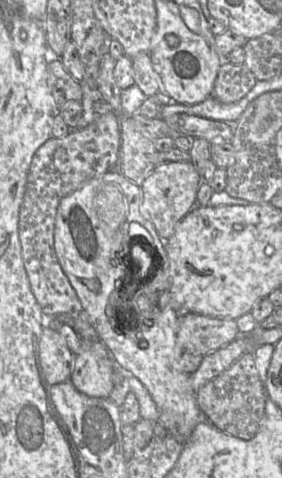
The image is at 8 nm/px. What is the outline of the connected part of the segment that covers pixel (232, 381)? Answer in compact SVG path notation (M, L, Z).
M253 353L242 355L227 370L203 385L196 393L204 419L234 437L250 440L258 432L265 414L266 391L255 366Z

